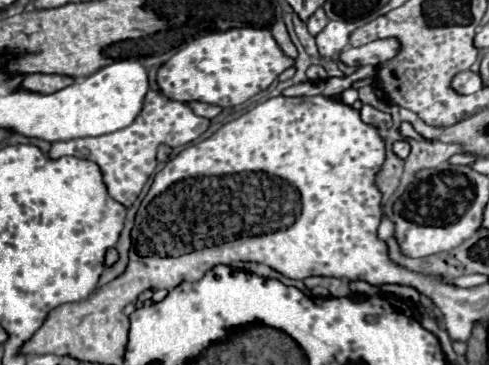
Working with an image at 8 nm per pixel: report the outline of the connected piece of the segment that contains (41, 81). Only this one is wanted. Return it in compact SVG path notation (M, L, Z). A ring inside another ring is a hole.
M29 74L23 80L23 88L41 92L41 94L51 94L51 92L57 92L57 90L73 84L73 82L75 82L75 78L61 76L61 74Z

